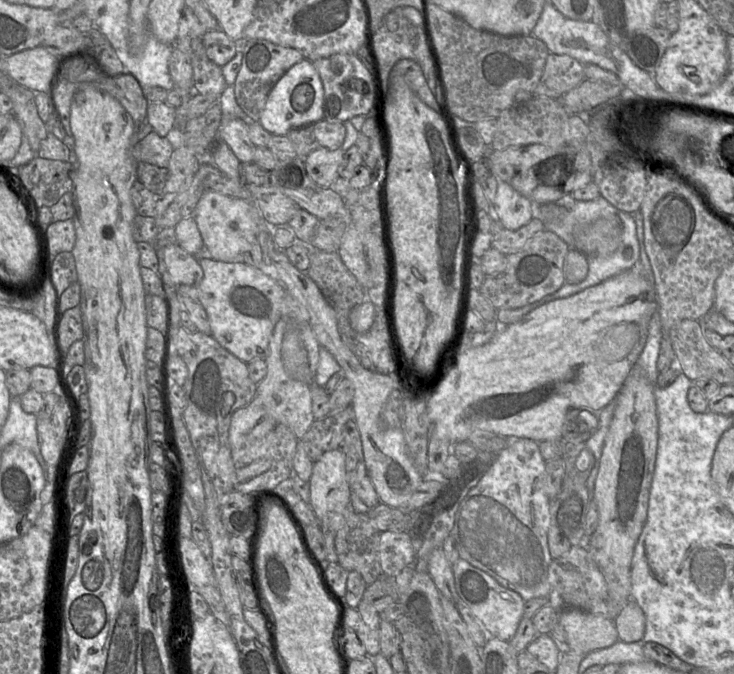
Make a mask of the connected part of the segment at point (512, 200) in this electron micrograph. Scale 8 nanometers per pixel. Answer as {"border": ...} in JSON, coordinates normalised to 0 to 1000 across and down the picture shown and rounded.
{"border":[[[680,270],[669,313],[688,338],[704,341],[726,325],[726,303],[693,273]]]}

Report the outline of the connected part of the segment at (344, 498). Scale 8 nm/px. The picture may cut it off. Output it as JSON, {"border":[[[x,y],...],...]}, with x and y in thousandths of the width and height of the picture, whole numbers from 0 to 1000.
{"border":[[[465,666],[447,669],[429,682],[420,715],[422,749],[433,767],[478,754],[480,727]]]}

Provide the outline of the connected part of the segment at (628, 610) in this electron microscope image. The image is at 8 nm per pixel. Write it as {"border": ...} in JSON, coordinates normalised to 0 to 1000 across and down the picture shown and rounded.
{"border":[[[862,890],[853,893],[835,920],[842,948],[851,954],[873,951],[880,918],[875,904]]]}

